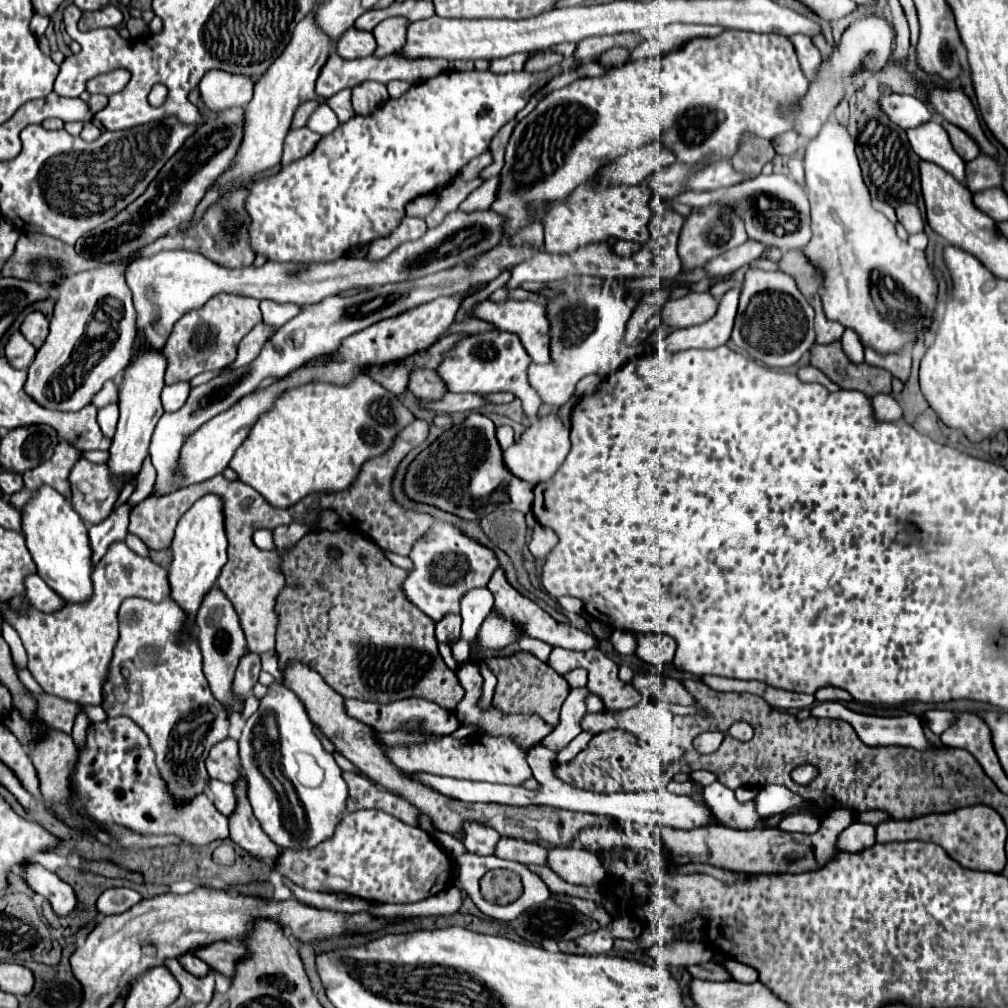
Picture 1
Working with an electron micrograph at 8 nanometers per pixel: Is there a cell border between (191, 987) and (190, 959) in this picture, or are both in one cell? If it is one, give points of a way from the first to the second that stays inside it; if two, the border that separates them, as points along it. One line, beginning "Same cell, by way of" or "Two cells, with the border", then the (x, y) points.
Two cells, with the border (178, 958), (178, 962), (180, 962), (180, 964), (188, 972), (190, 972), (190, 974), (193, 974), (194, 976), (202, 977), (212, 972)

